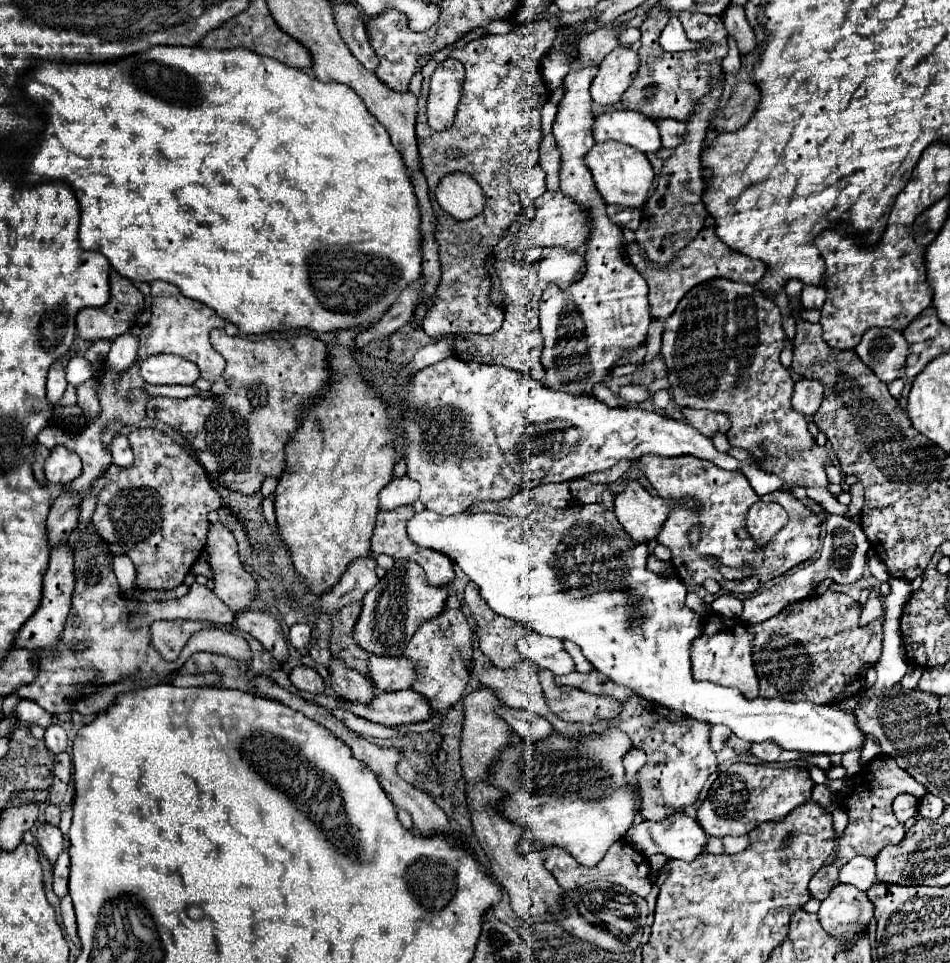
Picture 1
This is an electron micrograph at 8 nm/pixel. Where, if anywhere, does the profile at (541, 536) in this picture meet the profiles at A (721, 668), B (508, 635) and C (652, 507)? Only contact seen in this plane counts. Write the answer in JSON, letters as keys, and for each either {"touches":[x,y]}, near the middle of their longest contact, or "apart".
{"A":{"touches":[710,681]},"B":{"touches":[496,612]},"C":{"touches":[622,525]}}

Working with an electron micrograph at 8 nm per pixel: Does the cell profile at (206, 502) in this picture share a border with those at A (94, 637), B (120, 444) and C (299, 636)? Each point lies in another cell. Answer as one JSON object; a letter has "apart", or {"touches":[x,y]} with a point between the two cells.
{"A":{"touches":[98,532]},"B":{"touches":[131,451]},"C":"apart"}

